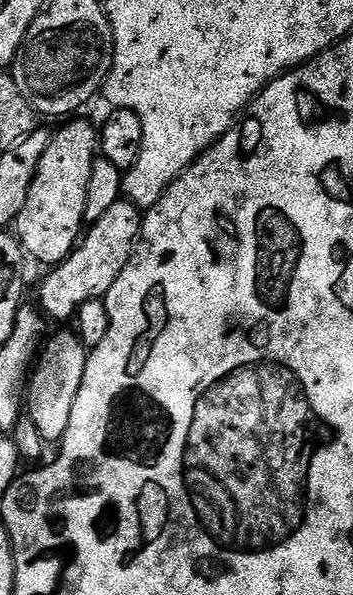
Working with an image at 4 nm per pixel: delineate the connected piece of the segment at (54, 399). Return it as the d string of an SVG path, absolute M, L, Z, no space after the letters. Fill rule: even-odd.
M63 330L55 336L48 337L32 369L25 393L25 410L37 426L44 443L53 444L62 441L72 418L73 404L77 391L84 382L88 349L80 342L76 331Z

